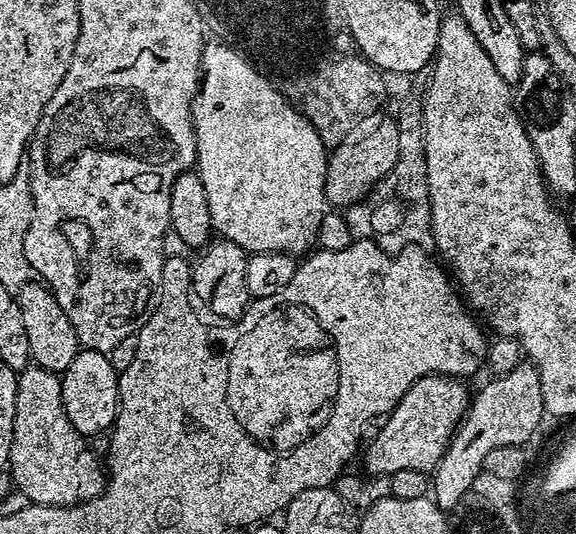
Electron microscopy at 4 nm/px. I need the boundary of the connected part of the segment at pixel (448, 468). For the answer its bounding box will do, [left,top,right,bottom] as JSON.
[431,366,547,510]

